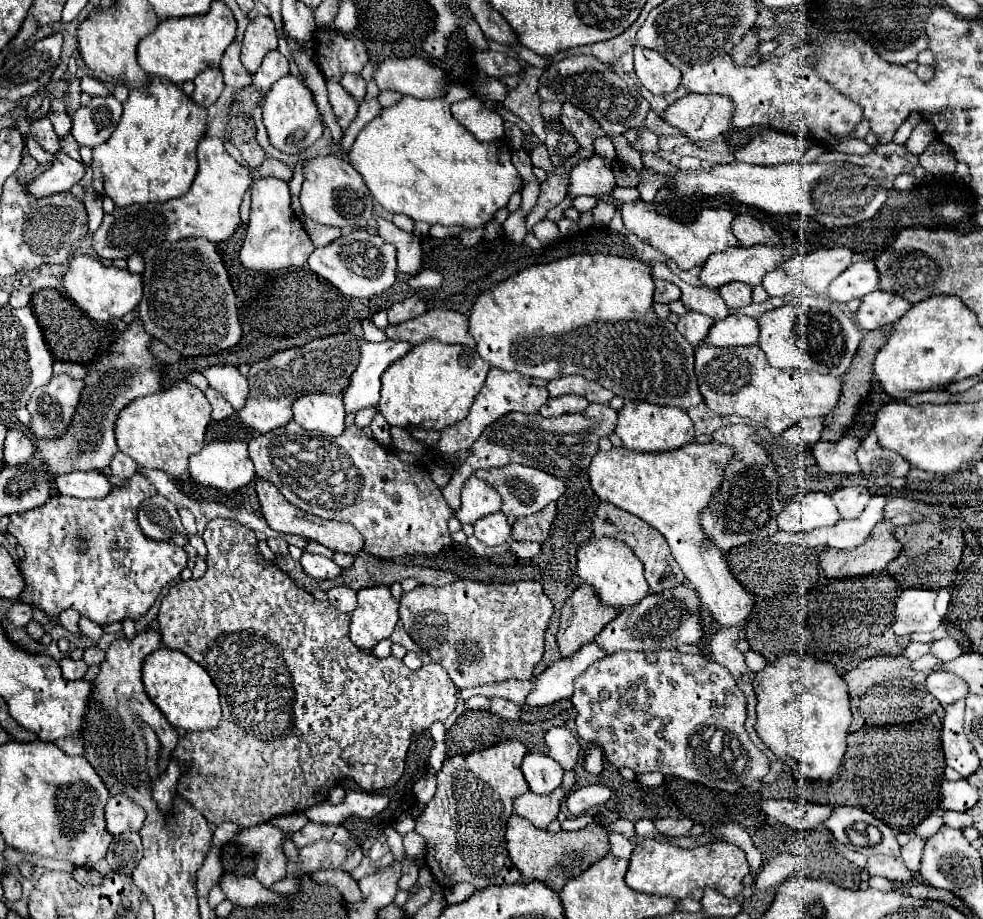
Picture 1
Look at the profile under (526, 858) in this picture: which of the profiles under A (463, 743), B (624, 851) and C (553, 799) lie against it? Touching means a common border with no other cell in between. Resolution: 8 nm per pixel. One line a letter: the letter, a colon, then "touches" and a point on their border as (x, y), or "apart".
A: touches (507, 851)
B: touches (609, 842)
C: touches (529, 821)

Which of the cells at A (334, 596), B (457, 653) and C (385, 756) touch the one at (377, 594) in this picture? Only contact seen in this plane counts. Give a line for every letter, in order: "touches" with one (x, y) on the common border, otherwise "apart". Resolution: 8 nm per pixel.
A: touches (357, 602)
B: touches (398, 611)
C: touches (352, 640)

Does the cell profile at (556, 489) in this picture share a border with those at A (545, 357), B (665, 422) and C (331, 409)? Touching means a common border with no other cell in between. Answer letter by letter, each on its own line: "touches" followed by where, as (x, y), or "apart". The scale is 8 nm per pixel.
A: apart
B: apart
C: apart

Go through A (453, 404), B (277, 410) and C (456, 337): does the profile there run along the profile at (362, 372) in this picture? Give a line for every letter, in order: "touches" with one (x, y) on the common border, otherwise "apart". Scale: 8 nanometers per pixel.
A: touches (386, 370)
B: touches (353, 369)
C: touches (401, 340)

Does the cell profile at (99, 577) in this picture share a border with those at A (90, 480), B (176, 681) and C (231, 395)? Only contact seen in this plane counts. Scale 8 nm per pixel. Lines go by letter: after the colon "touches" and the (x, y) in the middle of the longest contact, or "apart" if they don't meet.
A: touches (84, 498)
B: apart
C: apart

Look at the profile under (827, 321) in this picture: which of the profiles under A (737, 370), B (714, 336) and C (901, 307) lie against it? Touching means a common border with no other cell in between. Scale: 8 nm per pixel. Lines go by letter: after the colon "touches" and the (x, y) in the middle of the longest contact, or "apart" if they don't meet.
A: touches (794, 368)
B: touches (759, 333)
C: touches (856, 323)

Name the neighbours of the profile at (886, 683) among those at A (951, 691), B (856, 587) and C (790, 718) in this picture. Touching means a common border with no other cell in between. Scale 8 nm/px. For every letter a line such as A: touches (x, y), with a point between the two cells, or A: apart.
A: touches (931, 693)
B: touches (871, 657)
C: touches (849, 702)

